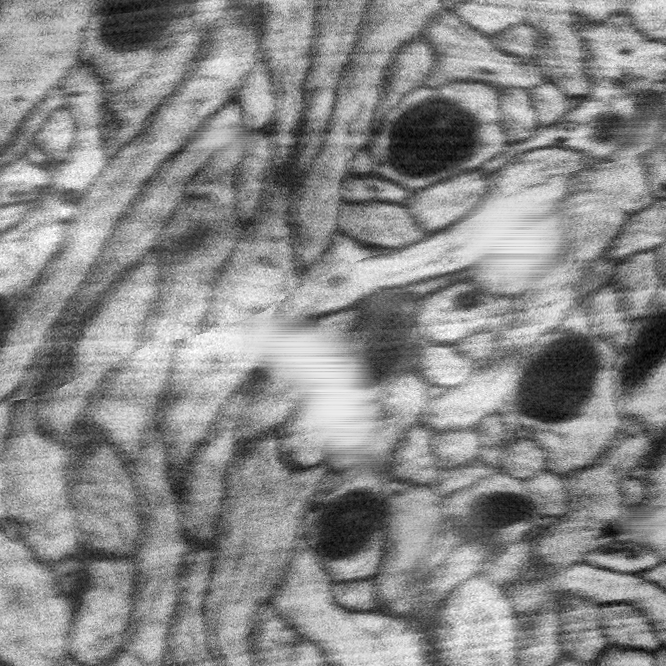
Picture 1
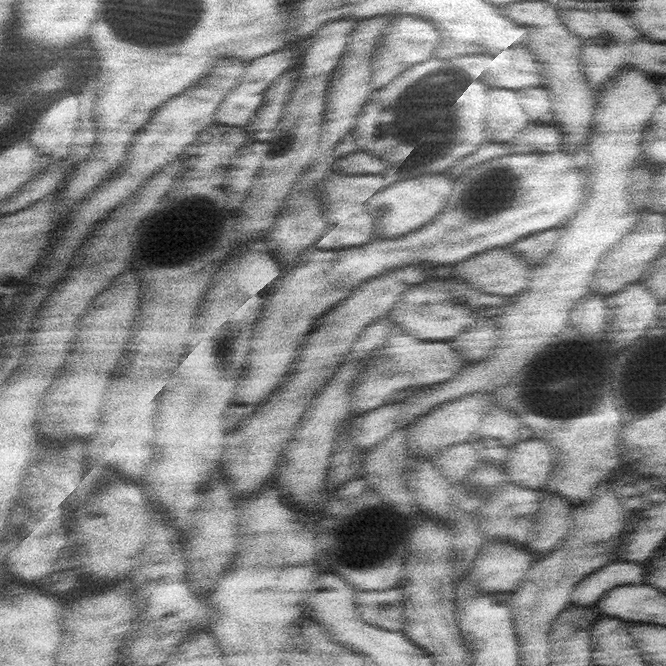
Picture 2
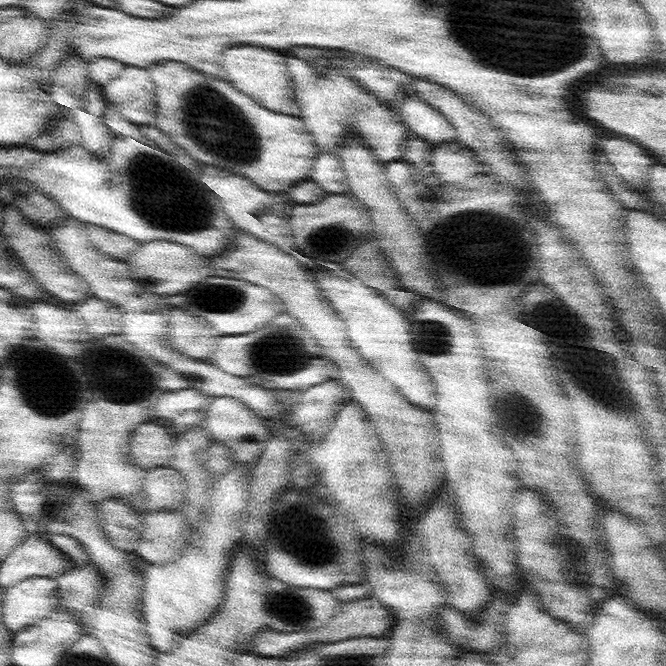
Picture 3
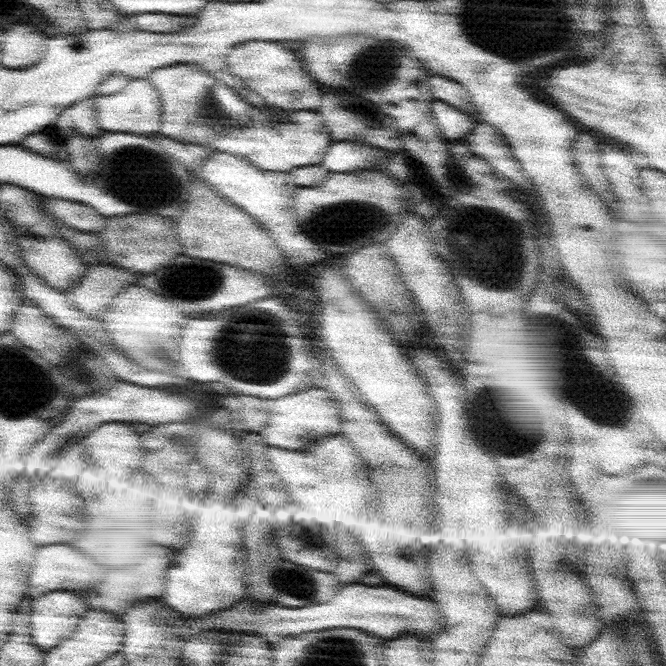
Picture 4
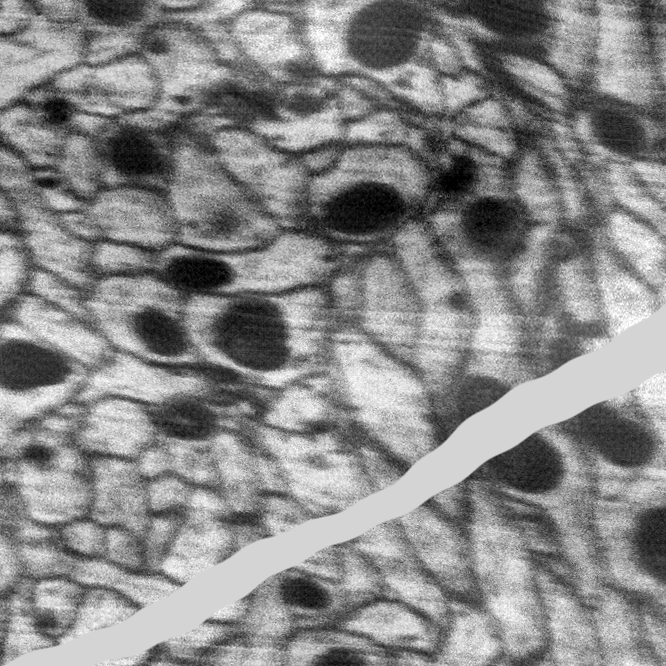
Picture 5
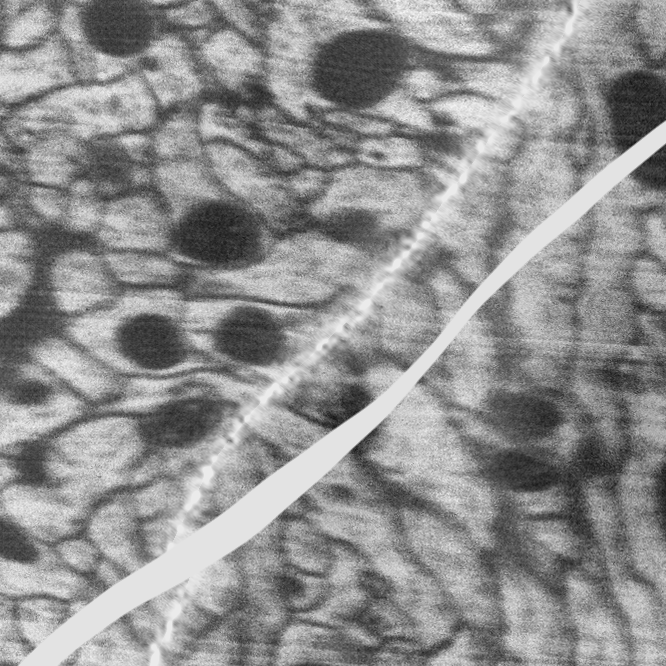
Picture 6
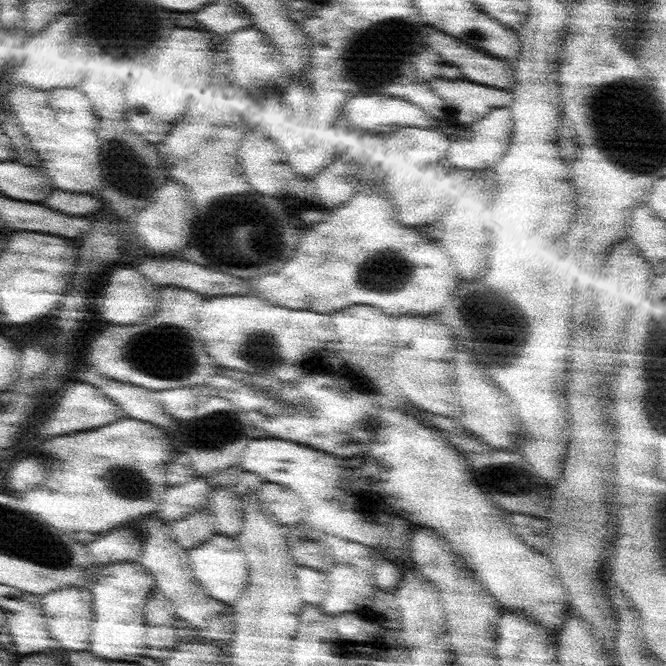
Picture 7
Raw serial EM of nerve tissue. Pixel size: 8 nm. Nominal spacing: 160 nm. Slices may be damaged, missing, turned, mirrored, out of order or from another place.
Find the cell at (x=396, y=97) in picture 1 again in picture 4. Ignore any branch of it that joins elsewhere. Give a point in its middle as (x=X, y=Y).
(x=275, y=72)

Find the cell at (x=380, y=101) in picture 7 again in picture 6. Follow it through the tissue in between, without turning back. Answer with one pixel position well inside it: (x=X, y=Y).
(x=367, y=126)

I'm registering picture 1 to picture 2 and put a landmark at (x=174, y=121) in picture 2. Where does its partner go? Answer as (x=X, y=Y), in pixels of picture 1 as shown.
(x=175, y=127)

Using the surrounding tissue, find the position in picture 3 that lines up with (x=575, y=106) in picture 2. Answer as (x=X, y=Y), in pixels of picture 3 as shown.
(x=65, y=64)

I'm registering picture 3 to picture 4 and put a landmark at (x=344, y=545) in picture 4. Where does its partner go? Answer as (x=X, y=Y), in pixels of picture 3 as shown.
(x=346, y=552)

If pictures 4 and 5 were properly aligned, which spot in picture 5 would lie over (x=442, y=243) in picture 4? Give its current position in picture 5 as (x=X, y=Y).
(x=448, y=229)

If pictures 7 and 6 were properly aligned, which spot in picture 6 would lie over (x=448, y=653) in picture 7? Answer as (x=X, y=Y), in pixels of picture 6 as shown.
(x=458, y=656)

